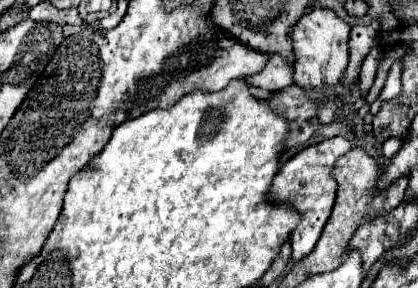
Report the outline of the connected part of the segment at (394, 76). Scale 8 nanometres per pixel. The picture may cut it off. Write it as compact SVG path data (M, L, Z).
M401 59L395 61L391 66L385 85L381 90L378 98L370 105L369 113L376 115L380 109L380 105L383 101L390 100L400 94L401 84L401 73L402 73L402 61Z

